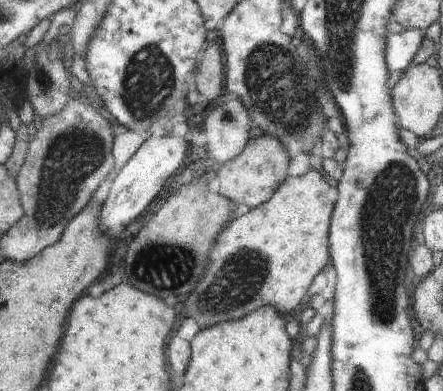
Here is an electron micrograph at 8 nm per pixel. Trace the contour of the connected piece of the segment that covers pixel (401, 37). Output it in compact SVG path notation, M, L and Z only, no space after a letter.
M405 29L402 33L389 33L386 36L386 63L391 71L404 71L411 61L424 38L419 29Z

